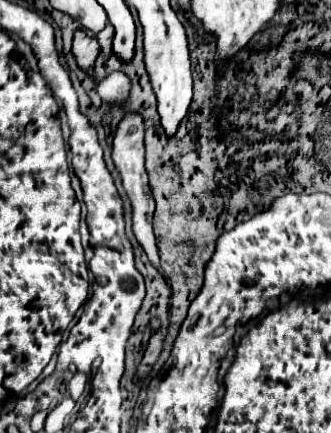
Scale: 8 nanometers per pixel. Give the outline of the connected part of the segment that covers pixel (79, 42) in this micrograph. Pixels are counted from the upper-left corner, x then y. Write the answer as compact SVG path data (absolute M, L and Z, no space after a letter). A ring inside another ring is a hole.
M81 28L75 32L75 36L73 36L73 56L79 64L79 68L89 76L93 76L93 62L97 60L99 50L101 50L101 46L99 46L99 42L93 34L89 34Z

